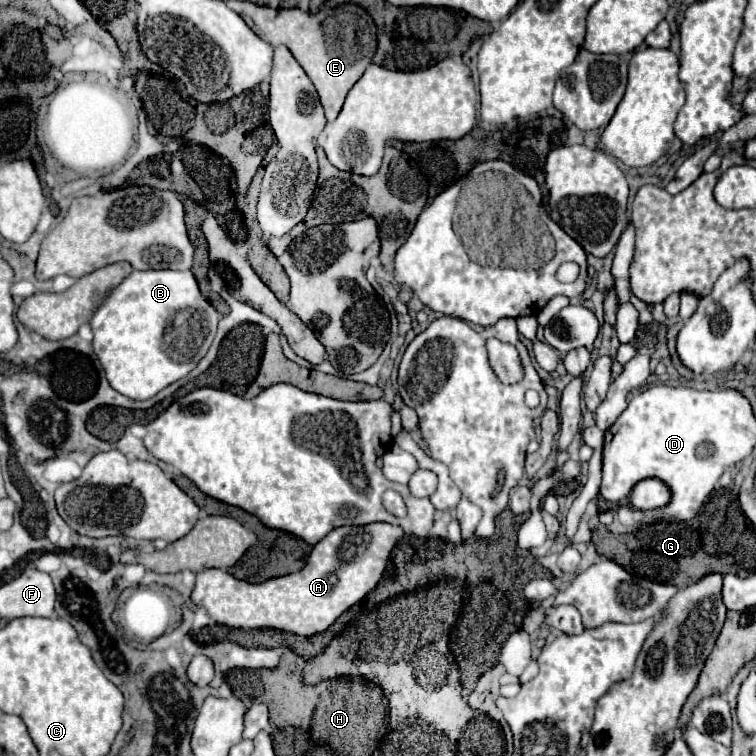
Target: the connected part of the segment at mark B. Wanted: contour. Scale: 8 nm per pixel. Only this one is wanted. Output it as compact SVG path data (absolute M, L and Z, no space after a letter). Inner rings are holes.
M133 271L95 311L91 319L93 349L105 369L109 385L129 399L143 401L183 379L197 367L215 337L219 319L221 315L203 299L191 271Z

